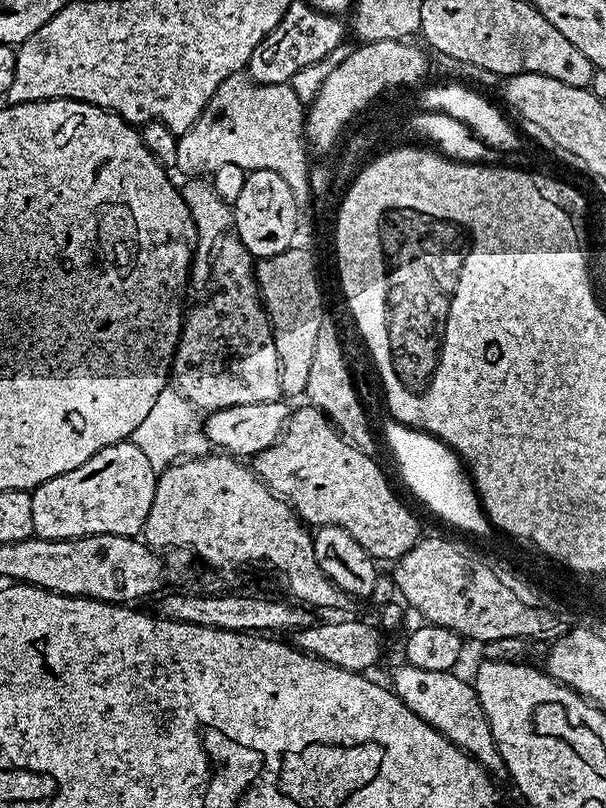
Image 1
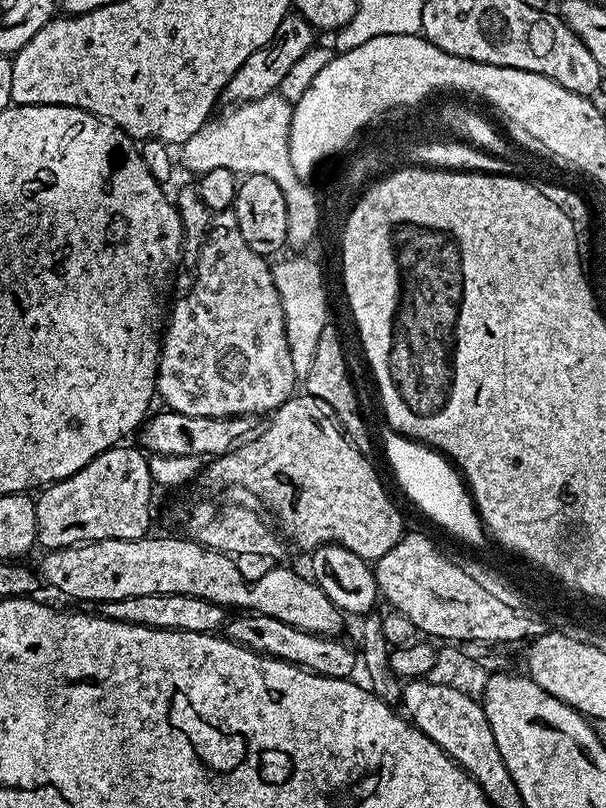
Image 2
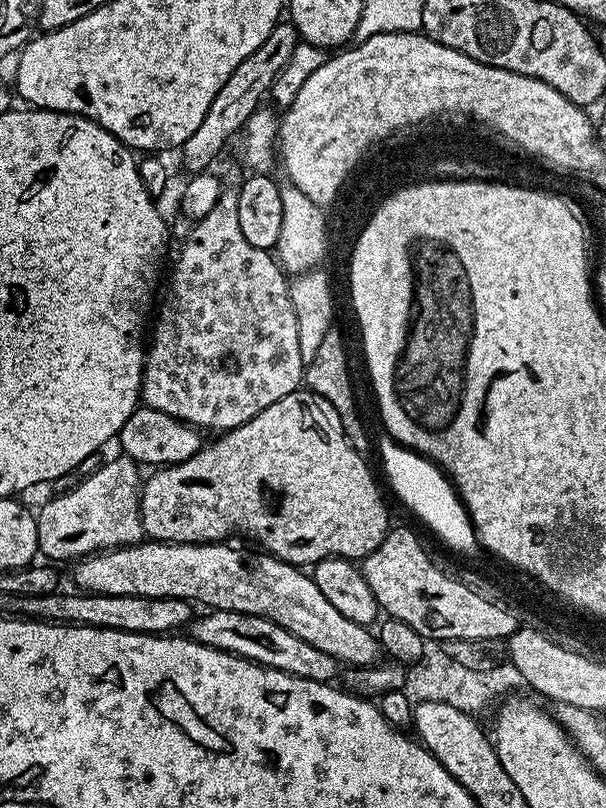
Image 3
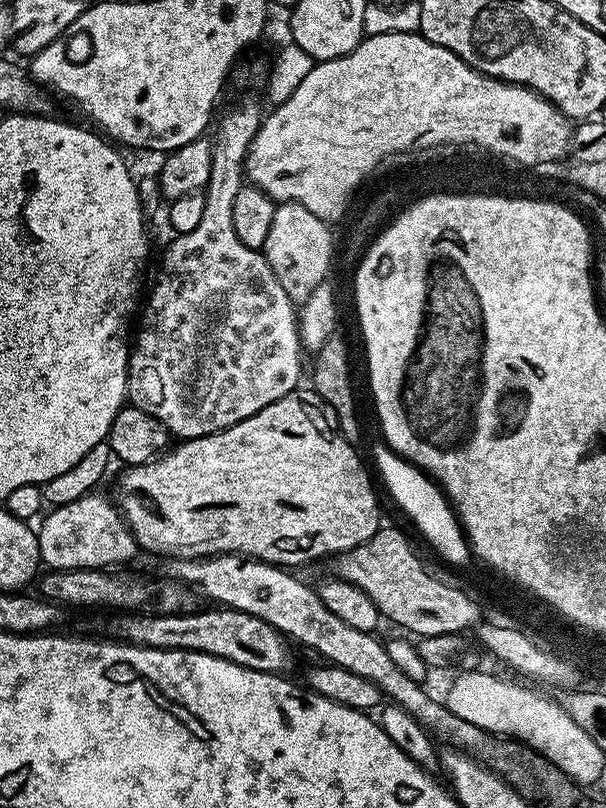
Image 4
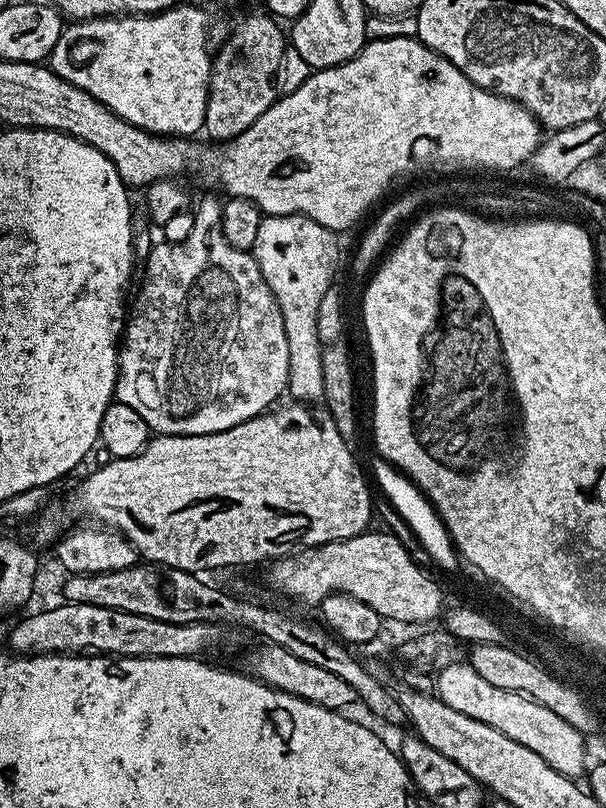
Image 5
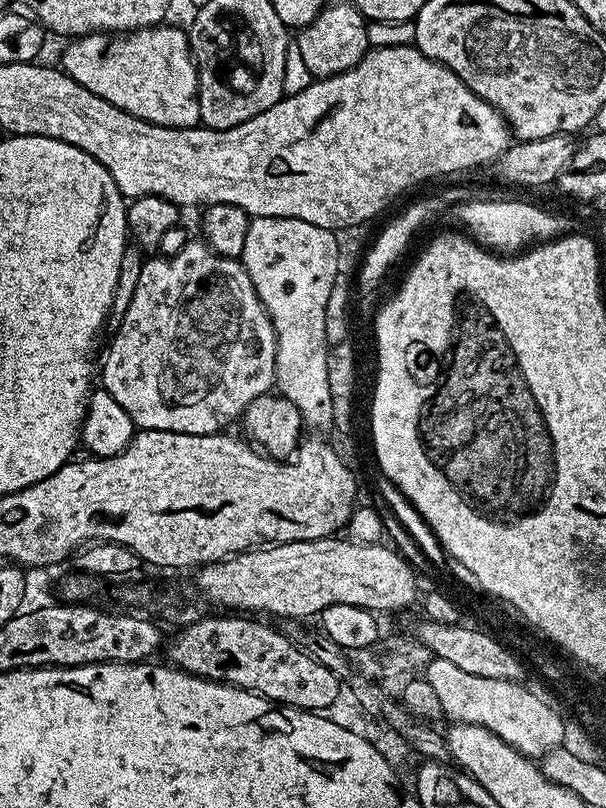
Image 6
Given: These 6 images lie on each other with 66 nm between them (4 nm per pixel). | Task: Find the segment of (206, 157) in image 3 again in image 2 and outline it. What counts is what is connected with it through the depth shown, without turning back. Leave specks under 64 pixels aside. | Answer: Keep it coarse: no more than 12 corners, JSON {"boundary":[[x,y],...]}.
{"boundary":[[284,16],[224,87],[235,106],[273,95],[317,43],[306,18]]}

